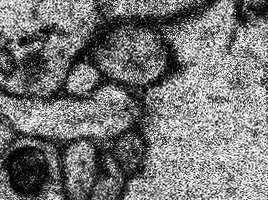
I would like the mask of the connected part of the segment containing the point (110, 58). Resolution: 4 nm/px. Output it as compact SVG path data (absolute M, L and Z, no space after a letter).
M120 22L103 33L104 41L102 36L95 45L94 59L105 81L143 90L169 72L170 57L165 37L161 33L159 36L152 28L155 27L148 22Z

